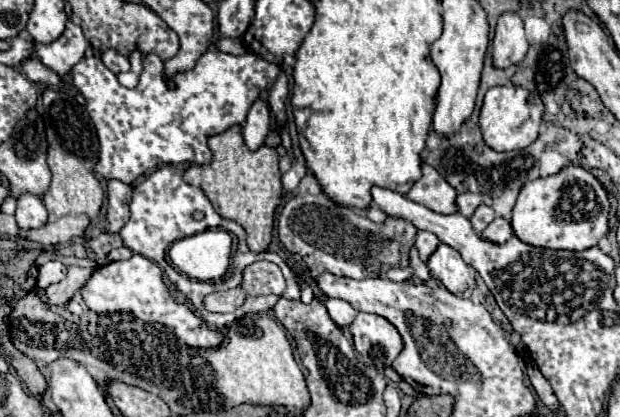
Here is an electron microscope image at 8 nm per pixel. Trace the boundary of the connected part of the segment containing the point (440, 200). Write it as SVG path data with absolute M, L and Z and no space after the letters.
M423 164L423 176L407 192L407 198L439 214L457 212L455 188L451 188L451 184L447 184L447 180L443 180L443 176L439 176L439 172L427 164Z

